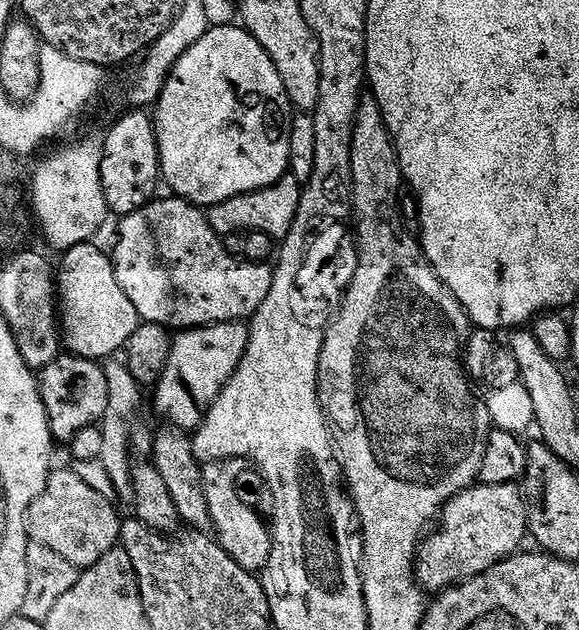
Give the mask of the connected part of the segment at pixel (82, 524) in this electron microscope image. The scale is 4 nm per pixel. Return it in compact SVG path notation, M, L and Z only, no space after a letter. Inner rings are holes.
M52 472L45 491L29 507L26 530L36 545L44 545L48 554L65 559L68 565L82 571L93 567L121 541L121 517L95 489L83 485L75 473Z

